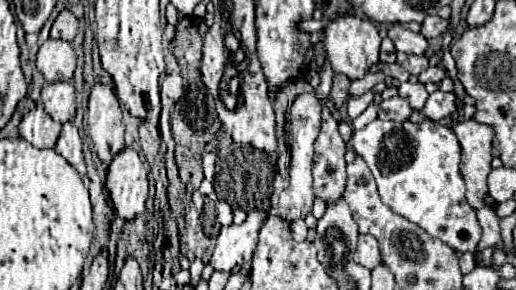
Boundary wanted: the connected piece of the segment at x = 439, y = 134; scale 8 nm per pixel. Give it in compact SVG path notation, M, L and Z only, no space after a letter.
M374 120L366 128L356 130L350 142L352 142L354 152L360 158L364 158L364 162L372 170L378 184L380 198L386 206L390 206L396 214L424 228L430 236L440 238L456 252L472 252L476 248L478 242L474 242L474 238L482 234L482 228L478 226L474 208L466 202L466 186L464 186L464 178L458 166L462 150L460 150L460 142L456 134L448 126L436 124L434 120L424 120L420 124L412 124L410 120L406 122Z

